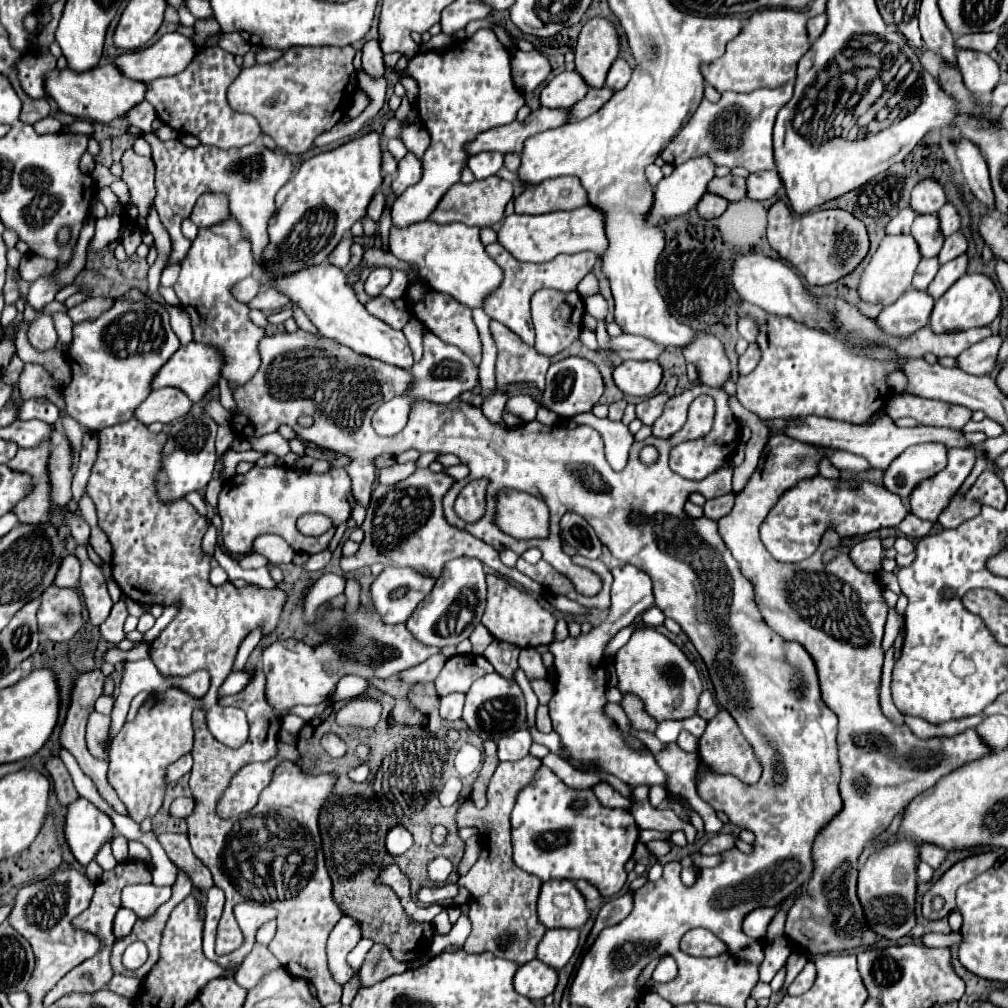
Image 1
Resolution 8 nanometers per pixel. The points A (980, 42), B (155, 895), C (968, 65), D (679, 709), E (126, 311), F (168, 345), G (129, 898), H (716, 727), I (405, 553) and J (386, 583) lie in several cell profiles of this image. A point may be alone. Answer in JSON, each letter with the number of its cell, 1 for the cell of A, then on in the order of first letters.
{"A":1,"B":2,"C":3,"D":4,"E":5,"F":5,"G":2,"H":6,"I":7,"J":8}

